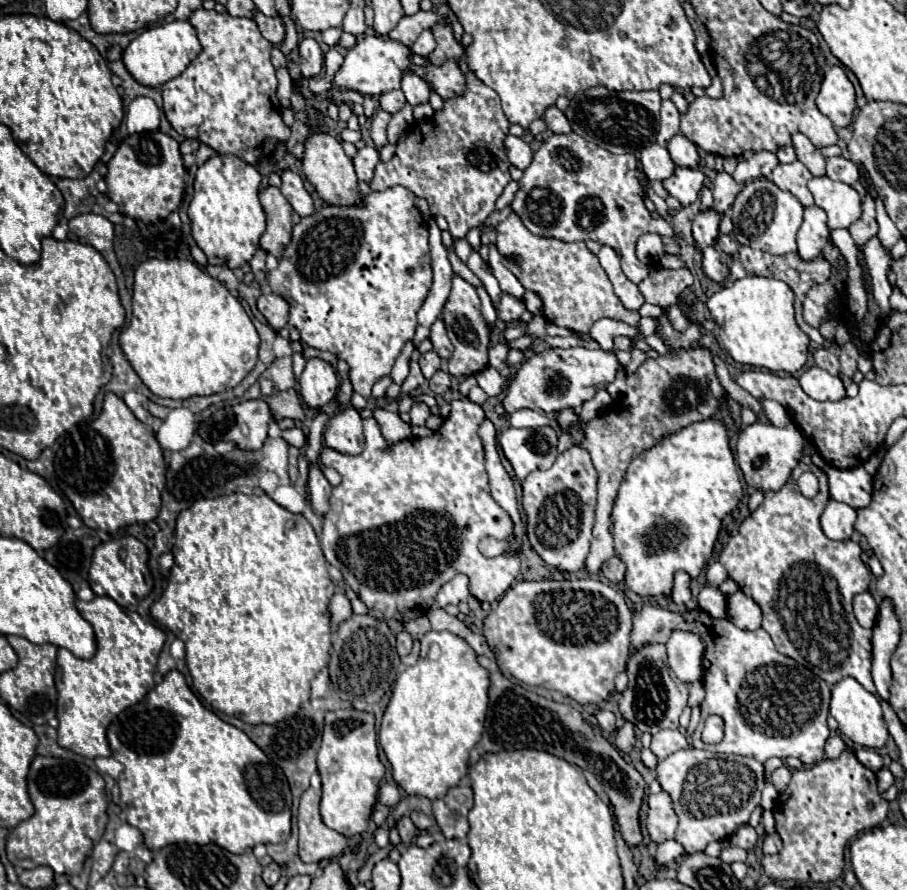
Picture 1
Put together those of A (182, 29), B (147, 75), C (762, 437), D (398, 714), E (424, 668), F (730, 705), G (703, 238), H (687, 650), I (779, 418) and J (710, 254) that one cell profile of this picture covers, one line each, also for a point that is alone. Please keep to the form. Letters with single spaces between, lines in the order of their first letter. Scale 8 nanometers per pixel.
A B
C
D E
F
G
H
I
J

